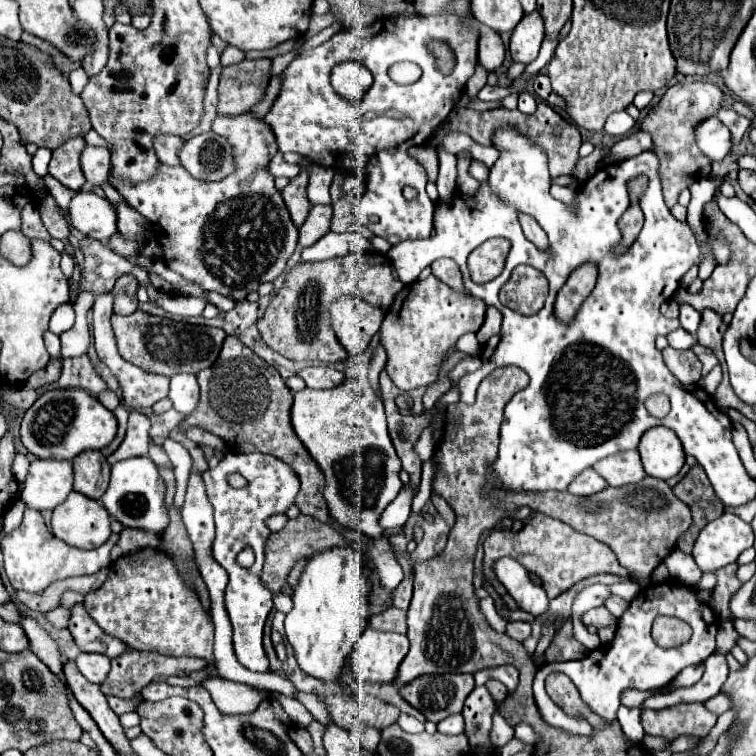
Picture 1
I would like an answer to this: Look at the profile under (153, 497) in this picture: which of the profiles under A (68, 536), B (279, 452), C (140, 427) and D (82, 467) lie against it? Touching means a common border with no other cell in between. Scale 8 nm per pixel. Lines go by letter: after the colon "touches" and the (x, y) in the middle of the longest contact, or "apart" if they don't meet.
A: touches (105, 509)
B: apart
C: touches (128, 458)
D: touches (108, 483)

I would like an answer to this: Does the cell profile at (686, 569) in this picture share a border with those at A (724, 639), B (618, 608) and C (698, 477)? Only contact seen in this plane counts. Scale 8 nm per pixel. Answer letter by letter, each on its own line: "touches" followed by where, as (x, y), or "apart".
A: apart
B: apart
C: touches (683, 551)

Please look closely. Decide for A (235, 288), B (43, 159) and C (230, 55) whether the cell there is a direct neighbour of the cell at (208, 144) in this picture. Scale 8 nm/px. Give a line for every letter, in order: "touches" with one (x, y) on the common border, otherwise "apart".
A: touches (225, 175)
B: apart
C: apart

